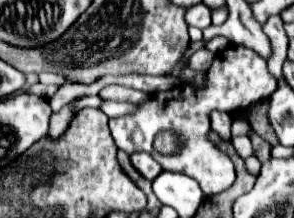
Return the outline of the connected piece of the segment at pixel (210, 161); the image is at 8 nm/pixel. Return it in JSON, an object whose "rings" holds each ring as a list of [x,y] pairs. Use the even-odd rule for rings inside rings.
{"rings":[[[229,44],[223,52],[219,52],[213,60],[213,66],[205,74],[205,82],[201,86],[181,82],[179,86],[155,92],[141,104],[137,104],[137,110],[119,118],[109,120],[109,128],[113,134],[113,140],[119,150],[133,154],[133,152],[147,152],[151,154],[163,170],[181,172],[191,176],[199,182],[205,196],[219,194],[227,190],[236,178],[235,168],[229,157],[222,151],[216,151],[214,144],[205,141],[209,133],[209,116],[213,110],[237,114],[241,110],[247,110],[251,104],[257,104],[259,100],[269,98],[275,92],[275,78],[267,70],[267,62],[253,50],[237,44]],[[161,130],[175,130],[183,136],[183,148],[179,154],[163,156],[153,150],[153,138]]]}

